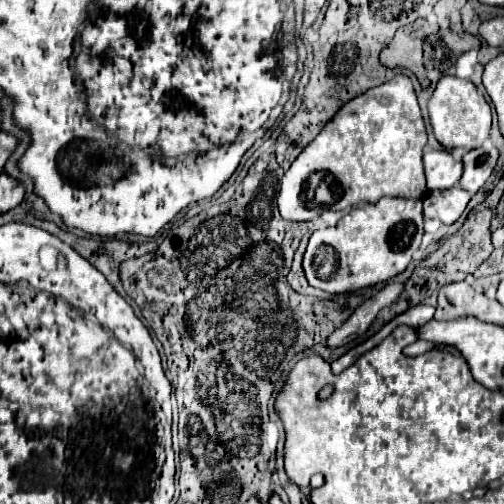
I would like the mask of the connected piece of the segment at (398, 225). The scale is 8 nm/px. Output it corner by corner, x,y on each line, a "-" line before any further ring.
383,197
377,203
367,203
359,209
349,211
335,227
315,231
309,239
305,259
303,259
307,281
313,287
323,289
327,293
347,293
347,291
369,287
375,283
385,283
391,277
399,275
401,271
405,271
413,253
421,245
421,237
423,237
423,207
421,205
423,205
421,199

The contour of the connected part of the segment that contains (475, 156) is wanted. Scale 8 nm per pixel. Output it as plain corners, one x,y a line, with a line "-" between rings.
487,141
483,147
469,151
463,157
465,171
459,185
469,193
477,193
485,185
485,181
491,177
497,165
497,159
499,159
499,149
491,141

